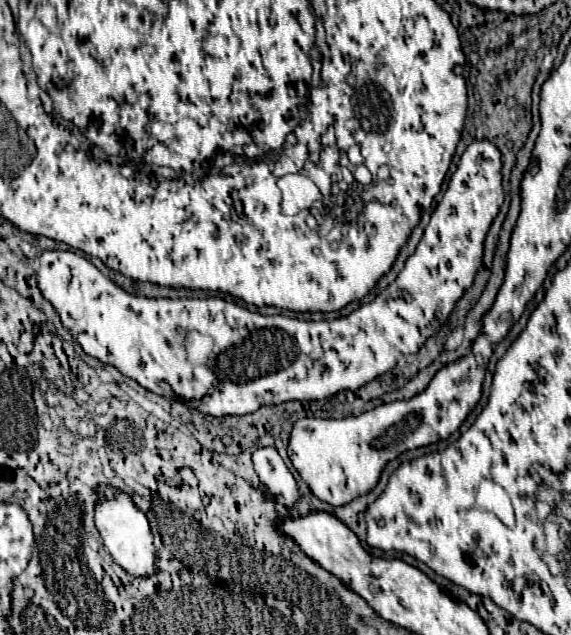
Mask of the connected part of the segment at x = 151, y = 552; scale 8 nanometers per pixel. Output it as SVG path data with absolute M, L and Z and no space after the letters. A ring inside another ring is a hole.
M97 486L95 488L97 502L95 502L95 526L103 538L103 546L109 556L131 576L147 578L157 572L157 548L153 542L151 526L141 508L137 508L131 494L113 488L113 486Z

